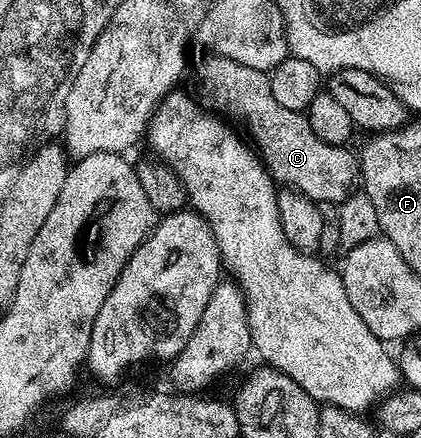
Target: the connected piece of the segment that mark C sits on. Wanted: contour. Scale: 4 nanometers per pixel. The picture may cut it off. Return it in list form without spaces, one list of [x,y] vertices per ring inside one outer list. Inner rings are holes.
[[[207,56],[207,59],[199,66],[199,98],[198,101],[204,107],[212,106],[212,108],[207,107],[212,111],[224,110],[229,117],[236,118],[237,121],[247,125],[248,132],[255,137],[254,145],[257,147],[258,157],[266,166],[267,173],[280,187],[299,191],[300,194],[316,204],[324,204],[323,202],[338,204],[343,201],[345,196],[352,193],[351,185],[354,184],[355,178],[357,182],[356,155],[354,158],[347,146],[325,144],[325,140],[321,140],[313,132],[306,113],[290,110],[277,104],[277,100],[273,100],[271,79],[264,71],[257,68],[245,68],[245,64],[237,64],[228,58]]]

